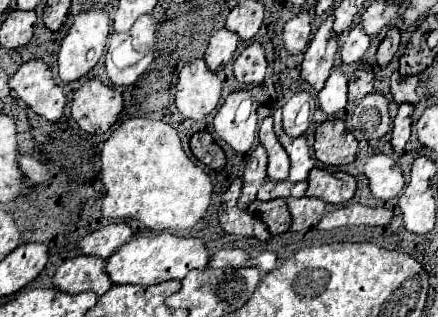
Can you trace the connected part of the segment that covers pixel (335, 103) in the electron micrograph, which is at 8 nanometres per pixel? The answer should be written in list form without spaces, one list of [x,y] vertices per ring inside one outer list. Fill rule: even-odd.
[[[334,69],[326,81],[326,85],[322,87],[322,91],[318,93],[318,101],[320,101],[320,109],[326,111],[328,115],[336,115],[342,113],[346,109],[346,83],[348,77],[342,73],[342,69]]]

